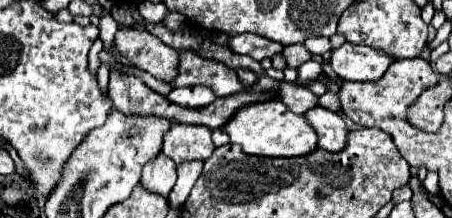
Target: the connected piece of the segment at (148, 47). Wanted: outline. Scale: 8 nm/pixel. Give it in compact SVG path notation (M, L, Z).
M122 27L116 33L116 53L128 57L138 69L160 79L160 39L148 31Z

